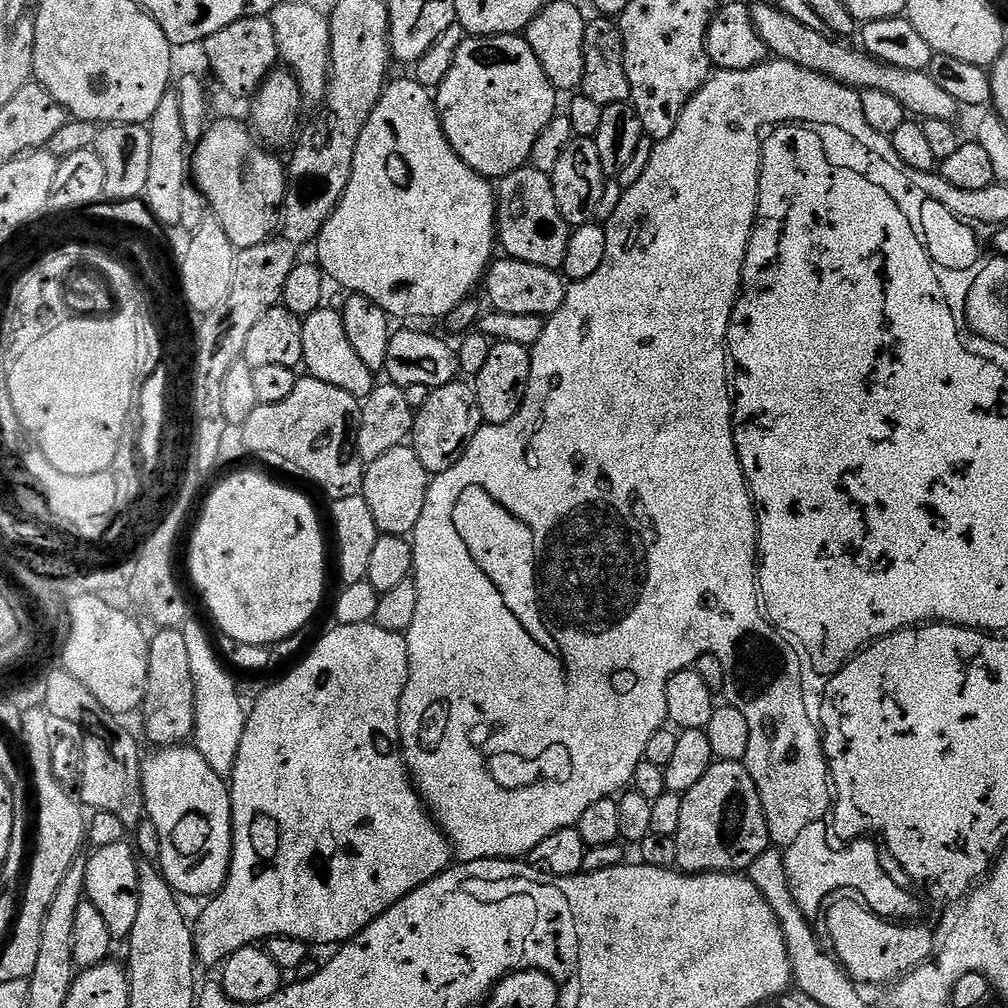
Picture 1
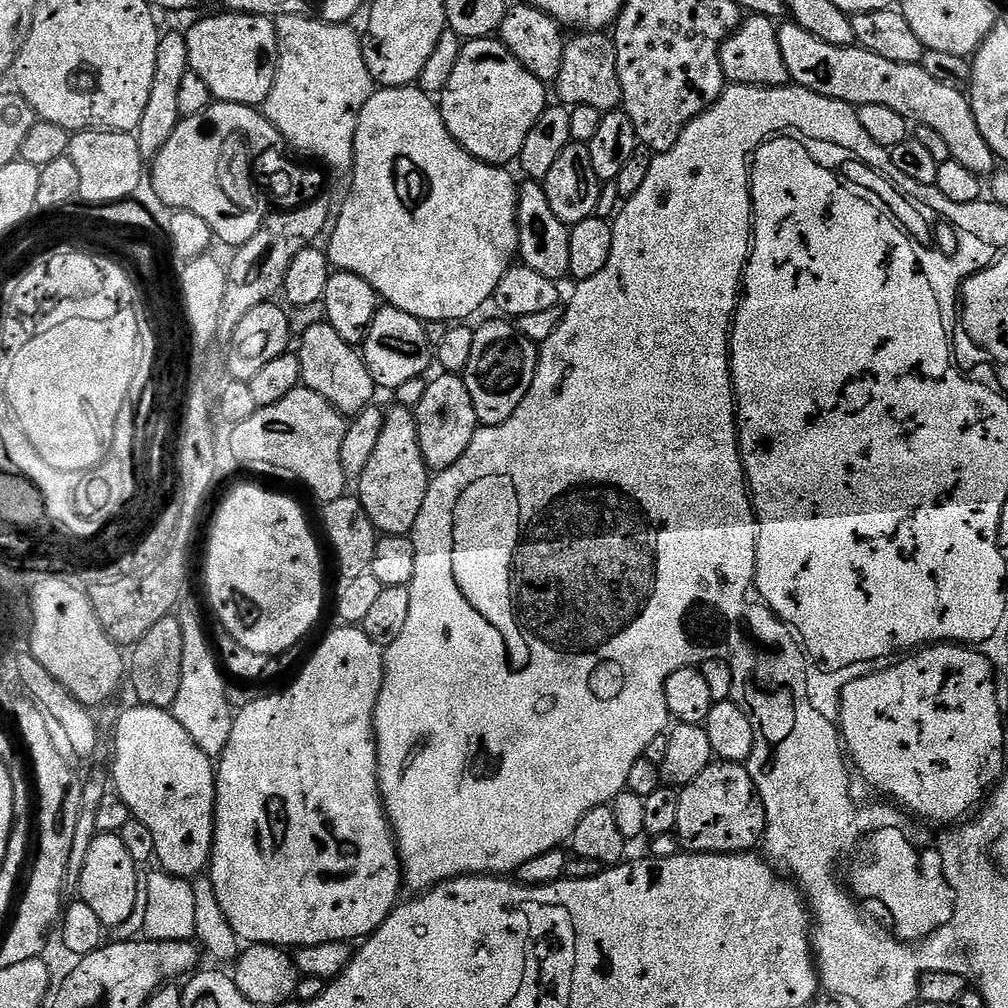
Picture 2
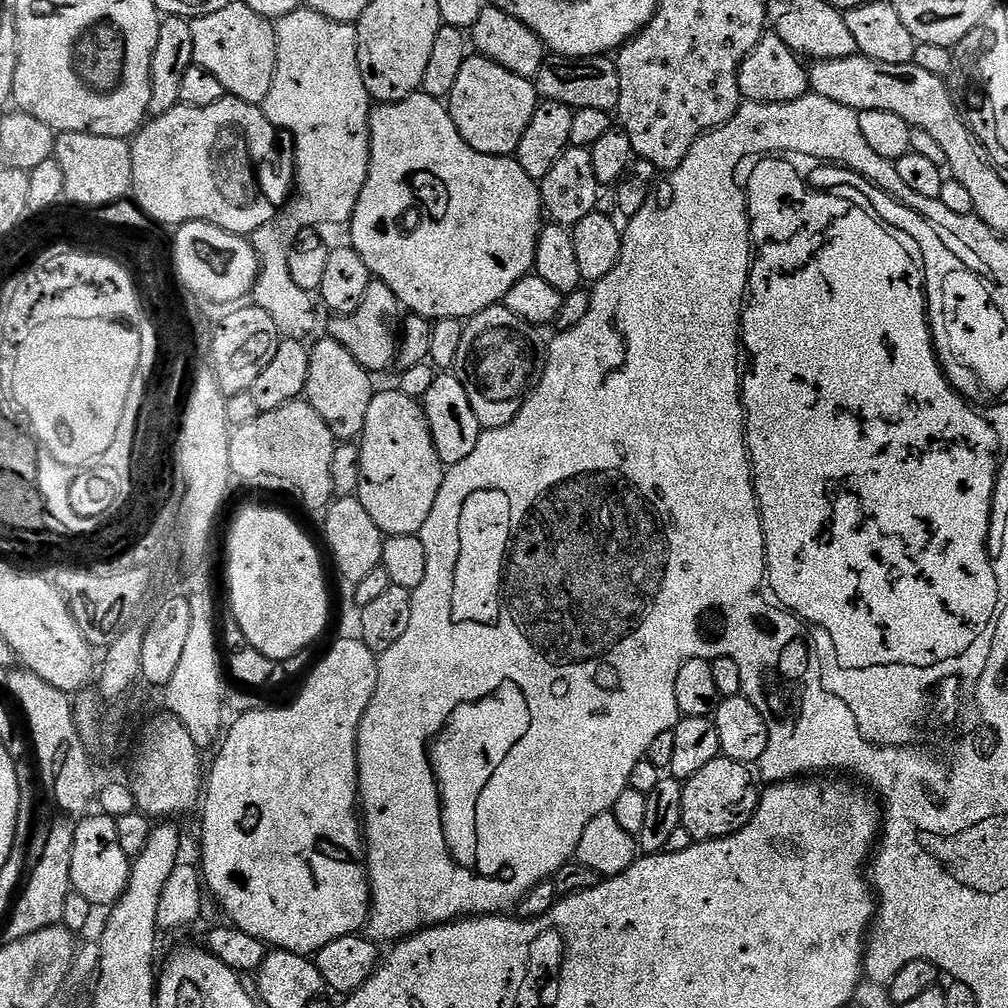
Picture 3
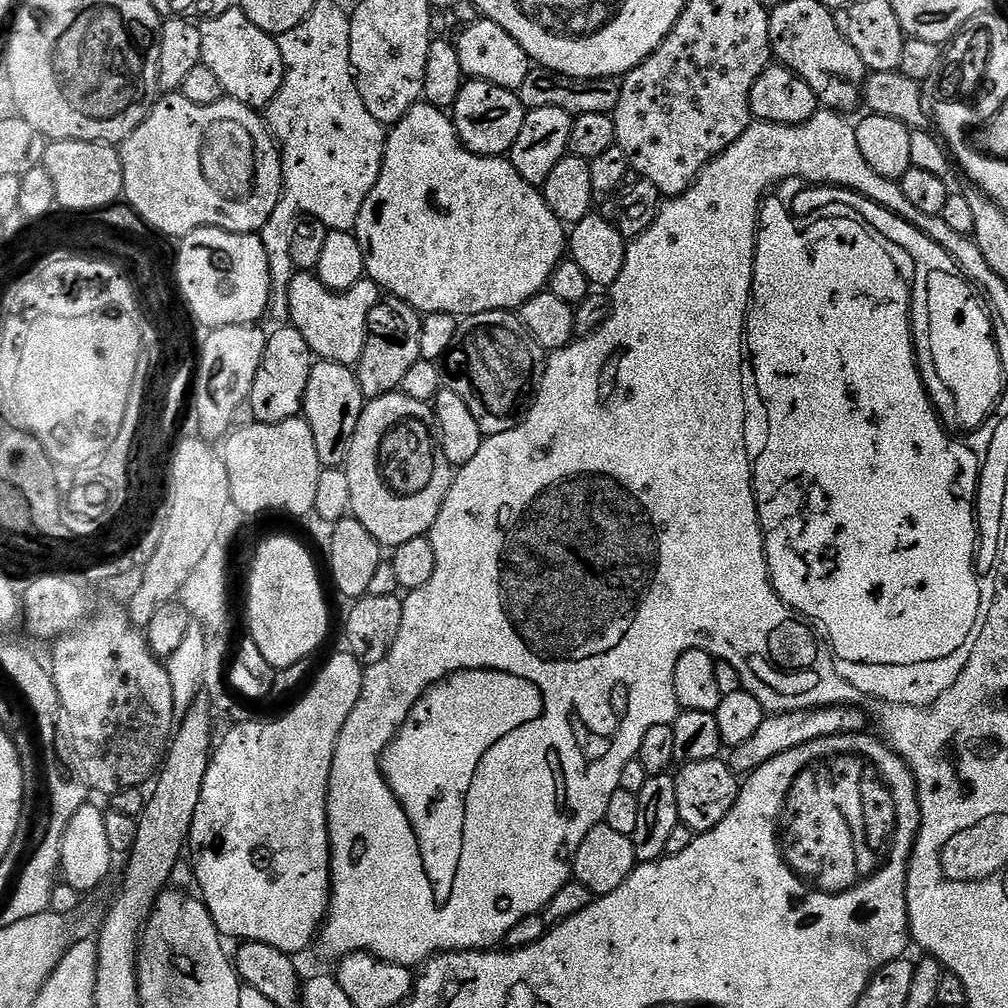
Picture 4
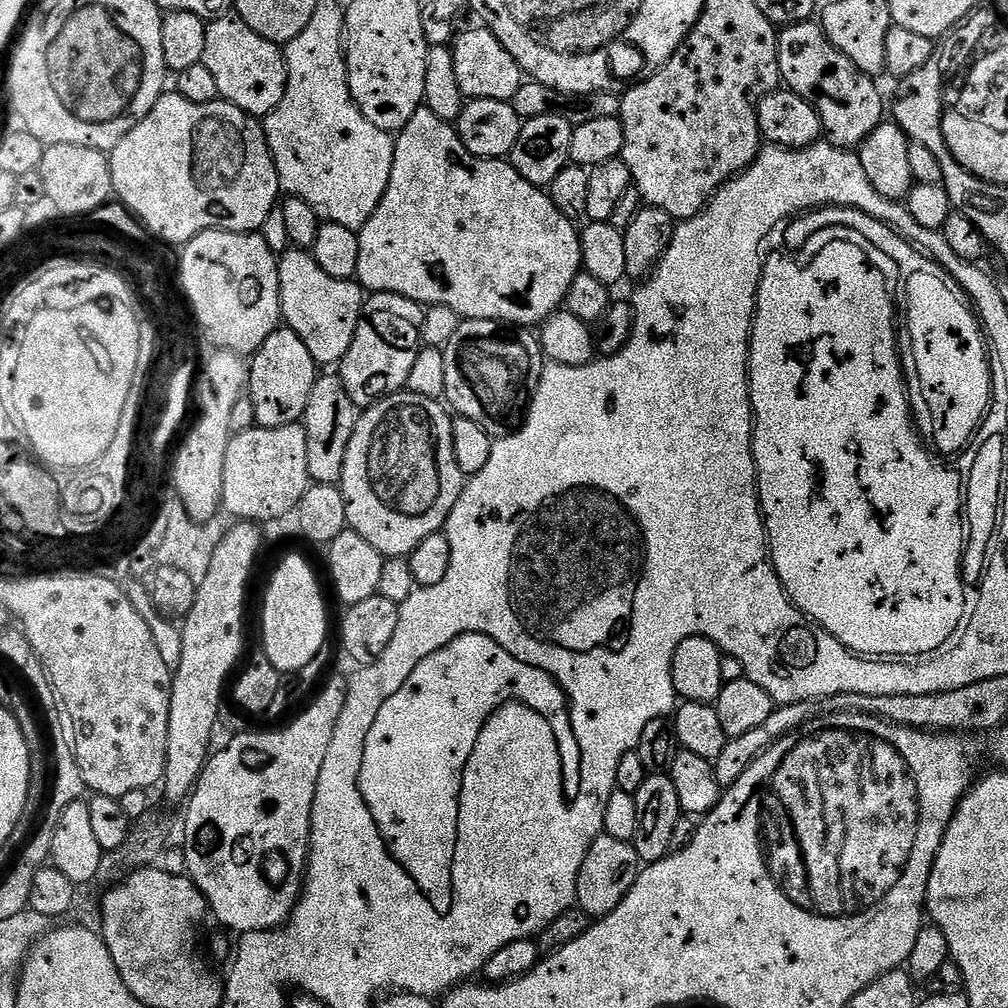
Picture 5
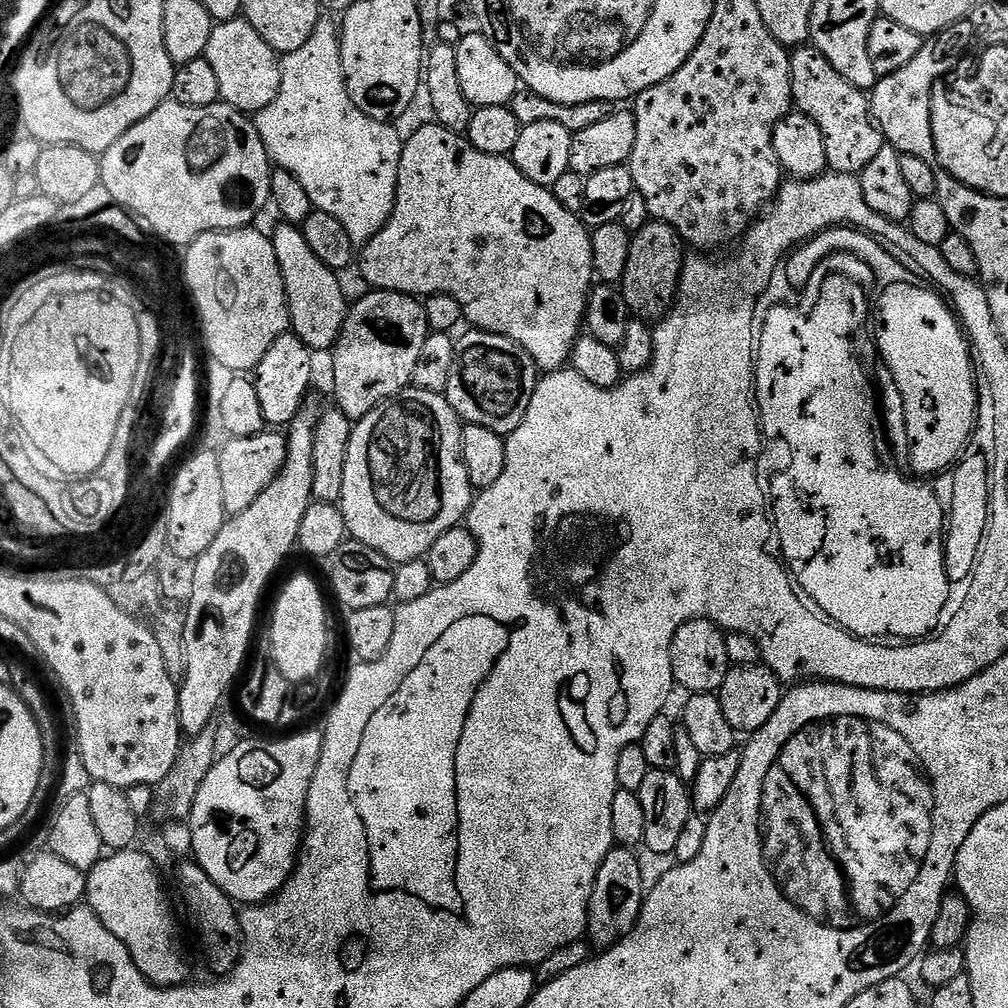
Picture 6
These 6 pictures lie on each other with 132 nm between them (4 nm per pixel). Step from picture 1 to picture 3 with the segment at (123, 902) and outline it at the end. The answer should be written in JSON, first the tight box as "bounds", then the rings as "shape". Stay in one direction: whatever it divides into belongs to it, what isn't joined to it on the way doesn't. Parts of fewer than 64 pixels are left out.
{"bounds":[70,814,132,910],"shape":[[[88,814],[77,823],[74,830],[74,846],[70,854],[70,878],[72,891],[82,894],[86,902],[104,910],[118,902],[132,873],[130,857],[118,843],[116,821],[103,814]]]}

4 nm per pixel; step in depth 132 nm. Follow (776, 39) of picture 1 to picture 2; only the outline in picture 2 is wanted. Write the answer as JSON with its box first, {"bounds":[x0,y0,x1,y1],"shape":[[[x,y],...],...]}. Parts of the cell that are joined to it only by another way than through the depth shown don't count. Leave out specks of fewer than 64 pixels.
{"bounds":[776,22,998,178],"shape":[[[794,22],[787,23],[781,23],[776,33],[791,83],[806,90],[814,90],[814,94],[822,94],[831,100],[841,100],[853,106],[890,106],[890,110],[911,118],[917,125],[930,126],[930,130],[934,130],[945,140],[946,146],[950,146],[952,159],[962,162],[962,166],[966,166],[968,170],[974,170],[976,176],[988,178],[996,172],[998,161],[994,150],[982,134],[971,99],[961,89],[938,82],[932,75],[926,74],[921,65],[889,62],[888,59],[878,58],[878,54],[870,54],[870,50],[859,46],[834,46],[830,42],[822,42],[822,38],[814,38],[814,34],[802,30]]]}

